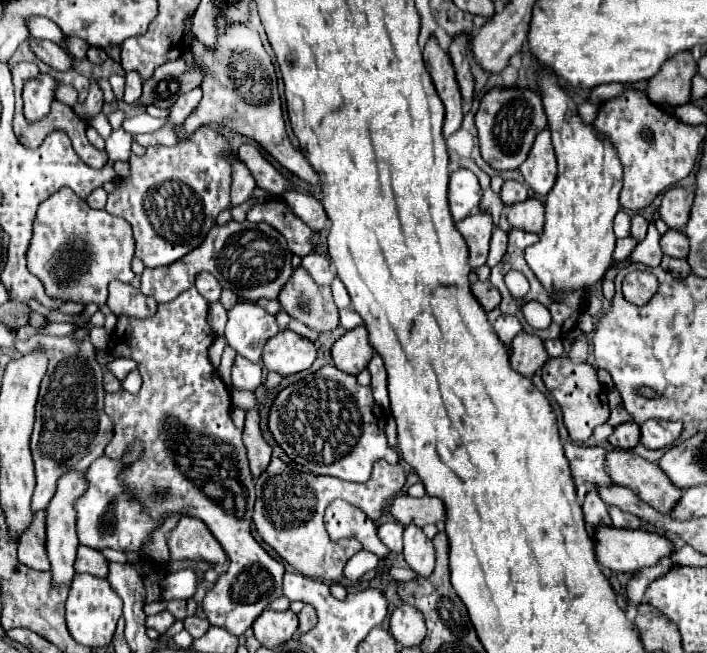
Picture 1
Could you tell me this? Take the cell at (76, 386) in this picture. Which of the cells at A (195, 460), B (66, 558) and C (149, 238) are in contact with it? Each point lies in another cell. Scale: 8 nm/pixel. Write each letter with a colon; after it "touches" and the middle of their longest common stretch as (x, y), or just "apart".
A: touches (111, 420)
B: touches (58, 480)
C: apart

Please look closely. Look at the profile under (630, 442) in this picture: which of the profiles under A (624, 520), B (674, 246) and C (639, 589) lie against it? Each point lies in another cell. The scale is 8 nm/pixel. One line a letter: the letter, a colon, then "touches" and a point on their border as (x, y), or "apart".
A: apart
B: apart
C: apart

